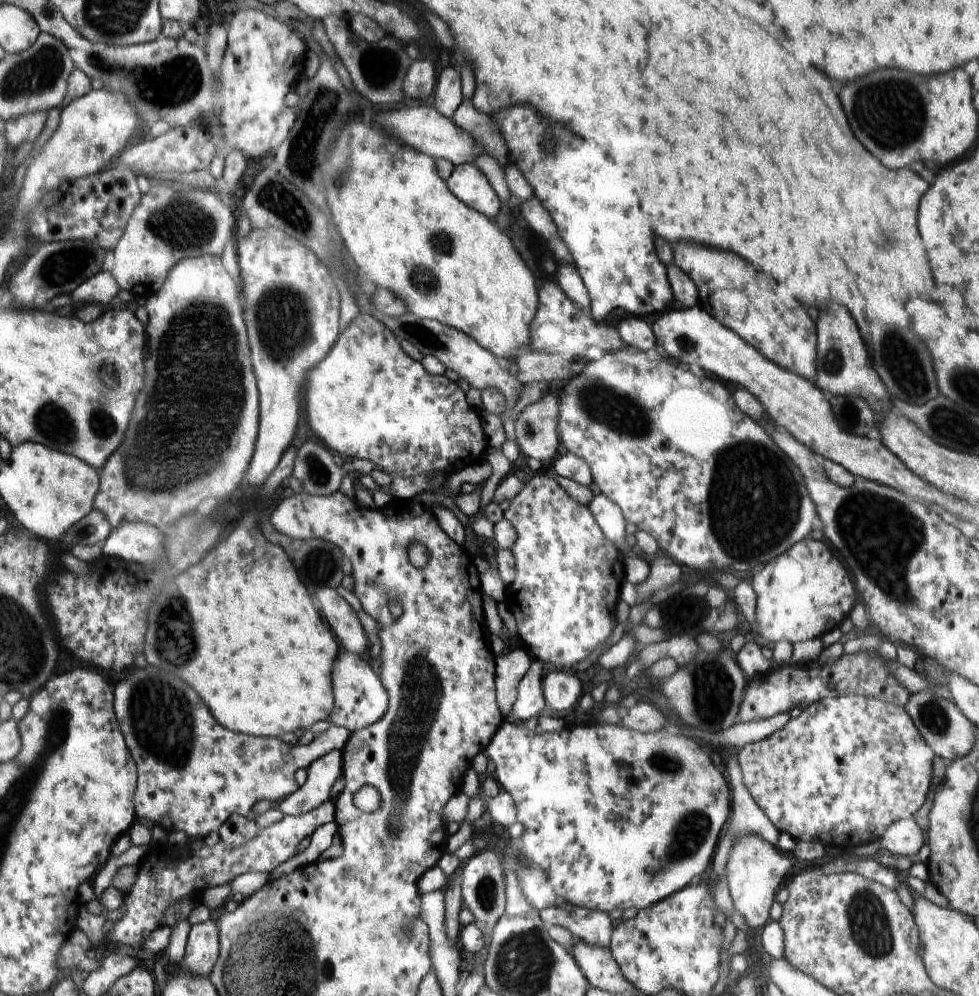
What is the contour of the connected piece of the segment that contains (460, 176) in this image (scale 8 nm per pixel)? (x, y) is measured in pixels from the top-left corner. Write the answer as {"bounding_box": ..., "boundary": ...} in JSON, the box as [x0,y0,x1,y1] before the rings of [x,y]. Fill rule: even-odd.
{"bounding_box":[446,164,501,221],"boundary":[[[458,164],[452,168],[452,174],[446,178],[448,188],[468,207],[496,221],[501,214],[501,198],[488,180],[488,176],[476,168],[475,164]]]}

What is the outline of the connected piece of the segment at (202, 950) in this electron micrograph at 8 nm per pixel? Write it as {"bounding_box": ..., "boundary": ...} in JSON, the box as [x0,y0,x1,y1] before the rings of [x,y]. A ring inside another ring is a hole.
{"bounding_box":[181,918,221,976],"boundary":[[[209,918],[206,922],[192,924],[181,967],[190,970],[190,974],[209,976],[220,957],[220,948],[221,934],[217,921]]]}

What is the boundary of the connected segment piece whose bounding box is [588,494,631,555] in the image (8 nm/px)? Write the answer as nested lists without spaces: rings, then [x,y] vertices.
[[[599,494],[594,496],[588,509],[592,512],[592,516],[596,518],[596,522],[602,526],[602,532],[606,534],[606,538],[618,547],[624,554],[630,555],[631,549],[628,546],[628,530],[626,530],[627,521],[622,515],[622,510],[606,496]]]

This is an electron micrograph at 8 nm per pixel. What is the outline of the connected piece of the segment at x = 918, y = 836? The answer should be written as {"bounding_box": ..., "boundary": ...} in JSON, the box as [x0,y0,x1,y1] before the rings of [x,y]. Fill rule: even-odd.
{"bounding_box":[878,817,926,859],"boundary":[[[911,817],[894,822],[894,825],[880,836],[878,842],[882,849],[892,854],[916,859],[920,849],[926,843],[926,835]]]}

